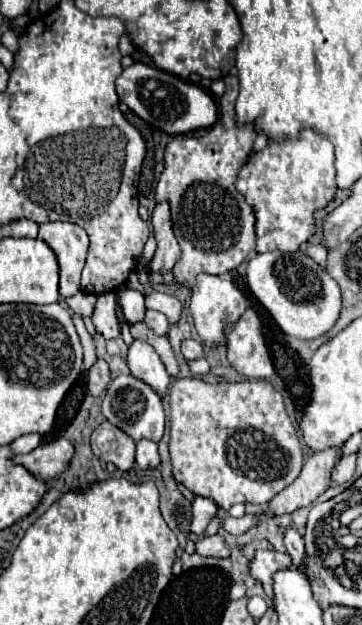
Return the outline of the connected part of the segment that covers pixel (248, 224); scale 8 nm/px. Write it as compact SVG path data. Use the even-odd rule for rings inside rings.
M228 75L224 77L224 83L226 83L226 93L218 101L218 107L220 107L218 123L206 129L198 137L194 135L174 137L172 143L166 145L166 155L164 155L166 169L160 175L160 181L156 185L156 201L170 201L174 233L182 247L182 259L172 269L174 279L188 289L194 287L194 279L198 273L222 275L222 273L234 271L254 251L254 215L250 207L244 203L242 195L236 191L234 181L238 177L240 165L252 151L256 131L254 131L254 125L238 125L238 121L234 119L234 105L238 97L238 77Z

